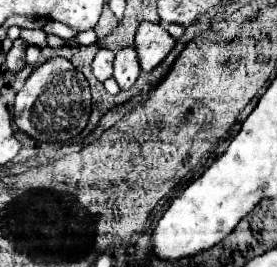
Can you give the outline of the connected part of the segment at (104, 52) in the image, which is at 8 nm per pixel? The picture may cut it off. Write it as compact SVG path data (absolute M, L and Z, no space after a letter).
M99 49L95 59L93 59L93 75L99 79L99 81L105 81L113 75L113 57L115 53L111 49Z

